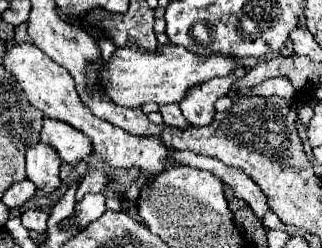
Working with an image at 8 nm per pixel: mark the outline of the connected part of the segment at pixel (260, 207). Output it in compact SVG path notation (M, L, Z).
M171 152L169 162L183 162L191 168L199 168L199 170L207 170L211 172L213 176L217 176L219 180L223 180L225 184L229 184L233 188L233 192L243 198L251 208L253 212L263 218L263 214L269 210L267 206L267 196L261 192L261 188L245 174L241 172L239 168L231 168L227 164L223 164L221 160L217 158L209 158L209 156L201 156L201 154L195 154L195 152Z

